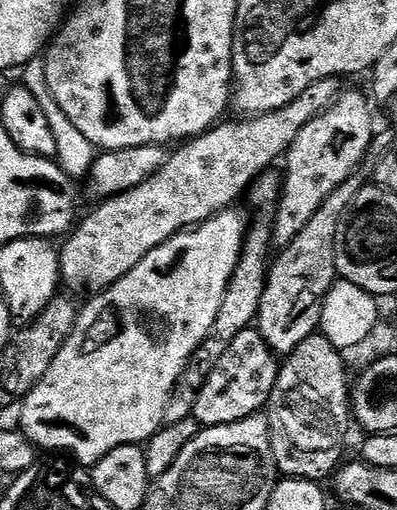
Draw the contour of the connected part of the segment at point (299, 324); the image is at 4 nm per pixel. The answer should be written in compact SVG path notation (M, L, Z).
M356 175L348 177L346 183L336 188L330 199L326 199L326 203L318 209L314 219L310 219L310 223L291 244L279 252L280 258L277 261L275 258L271 266L260 304L258 328L277 355L294 352L302 342L319 330L324 297L338 279L336 236L340 234L344 217L361 191L362 182L358 178Z

